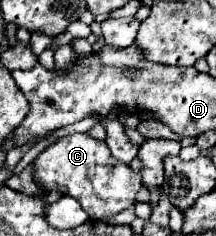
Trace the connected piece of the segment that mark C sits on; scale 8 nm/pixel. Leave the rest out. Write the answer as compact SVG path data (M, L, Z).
M88 134L60 138L34 160L34 166L34 180L38 180L44 190L58 190L76 198L90 218L108 218L122 212L136 202L136 192L142 188L140 176L128 164L114 160L104 140L94 140Z

